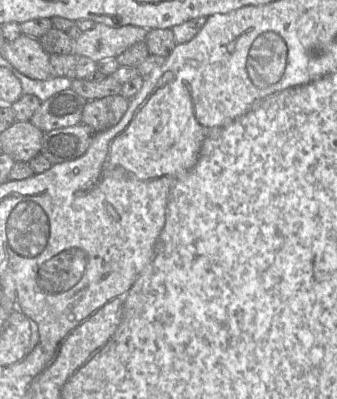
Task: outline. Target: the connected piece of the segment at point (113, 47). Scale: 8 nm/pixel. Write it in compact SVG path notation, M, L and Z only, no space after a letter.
M97 23L74 41L74 54L89 57L96 63L116 59L128 47L145 42L148 31L133 25L109 26Z

